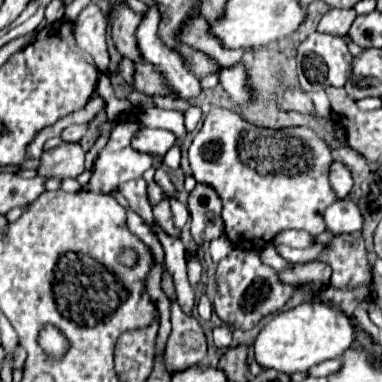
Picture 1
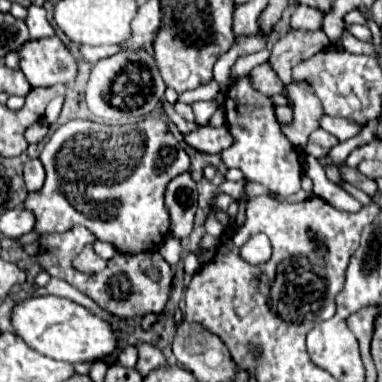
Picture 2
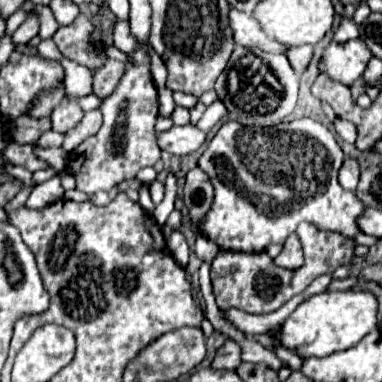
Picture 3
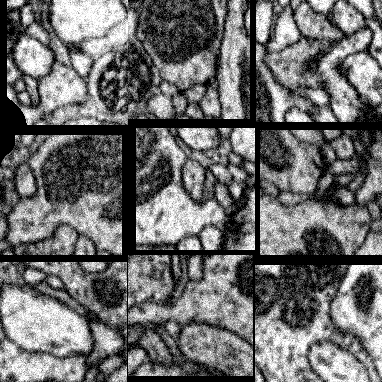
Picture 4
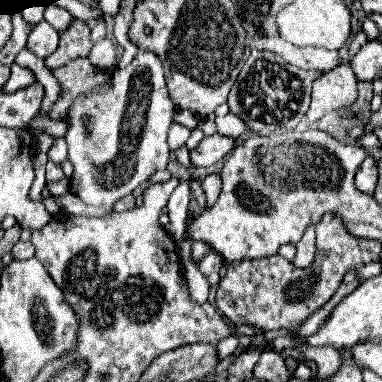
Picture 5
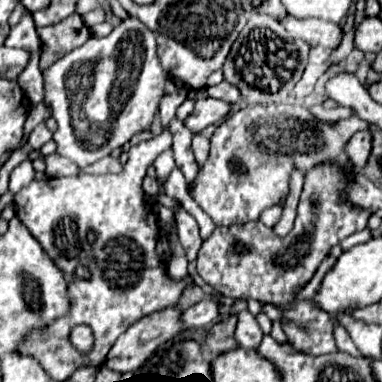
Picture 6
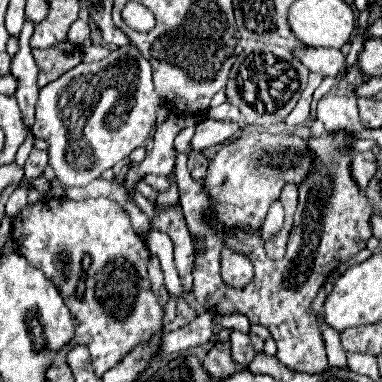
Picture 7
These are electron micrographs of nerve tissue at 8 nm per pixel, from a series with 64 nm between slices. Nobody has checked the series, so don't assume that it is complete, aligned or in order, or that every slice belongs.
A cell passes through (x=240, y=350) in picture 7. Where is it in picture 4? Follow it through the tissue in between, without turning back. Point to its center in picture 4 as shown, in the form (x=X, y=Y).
(x=121, y=381)

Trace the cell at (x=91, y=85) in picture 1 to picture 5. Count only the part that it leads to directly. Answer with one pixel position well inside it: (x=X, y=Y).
(x=15, y=110)

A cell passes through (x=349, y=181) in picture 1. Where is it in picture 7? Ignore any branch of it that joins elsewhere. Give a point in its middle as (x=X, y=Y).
(x=364, y=167)

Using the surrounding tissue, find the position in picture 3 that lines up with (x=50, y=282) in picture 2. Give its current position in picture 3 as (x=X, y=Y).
(x=331, y=282)

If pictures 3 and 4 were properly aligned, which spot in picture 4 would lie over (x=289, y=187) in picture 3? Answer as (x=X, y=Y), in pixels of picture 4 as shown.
(x=86, y=195)

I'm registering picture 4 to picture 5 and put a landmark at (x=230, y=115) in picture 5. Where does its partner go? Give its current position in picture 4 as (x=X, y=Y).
(x=157, y=95)

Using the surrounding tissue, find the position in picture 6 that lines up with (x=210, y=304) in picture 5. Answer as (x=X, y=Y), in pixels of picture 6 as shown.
(x=193, y=269)

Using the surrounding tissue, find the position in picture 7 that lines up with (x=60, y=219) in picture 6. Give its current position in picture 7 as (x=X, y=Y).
(x=57, y=241)

